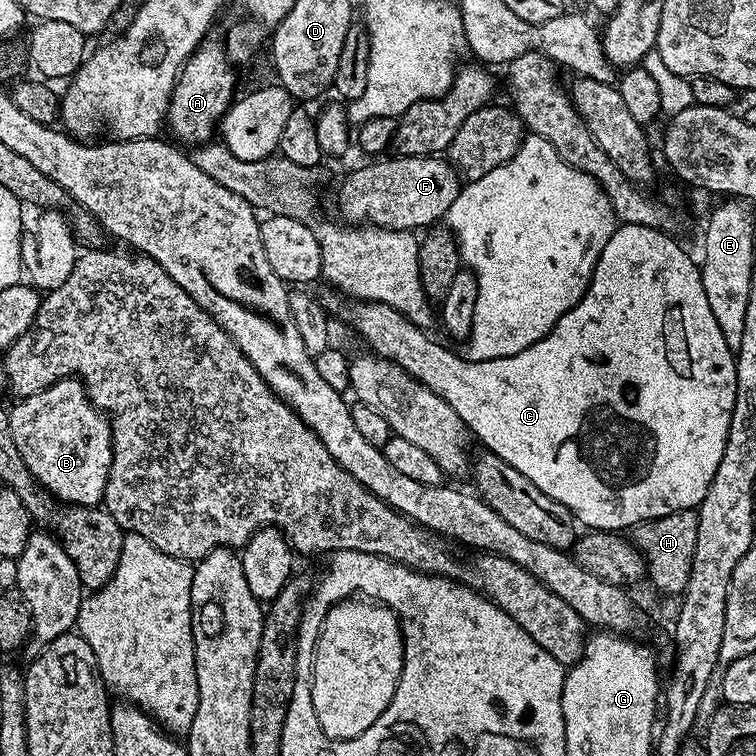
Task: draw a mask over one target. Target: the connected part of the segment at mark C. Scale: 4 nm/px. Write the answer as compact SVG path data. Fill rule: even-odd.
M621 223L616 232L606 242L606 250L598 258L592 271L592 280L588 283L586 294L571 308L548 333L538 342L534 342L526 350L513 356L503 356L493 360L470 360L456 352L451 352L444 344L431 340L424 333L421 325L415 324L410 318L402 315L394 306L386 306L373 300L352 300L349 302L341 293L332 290L328 297L323 297L325 312L341 316L356 332L361 332L365 340L372 346L371 351L383 360L392 360L413 376L415 380L426 385L434 394L441 396L462 418L465 428L473 437L484 443L483 447L493 452L498 458L505 460L518 474L530 478L542 494L546 494L554 502L562 502L572 511L573 517L580 520L588 530L602 532L620 532L646 520L662 518L663 515L674 514L686 509L699 509L702 498L706 498L706 490L710 490L710 482L714 482L714 470L718 470L718 462L722 462L722 450L726 446L726 434L730 430L730 414L734 410L736 397L736 358L733 350L726 344L718 328L718 321L706 300L706 290L703 289L701 269L697 261L688 257L688 252L667 231L638 226L637 224ZM594 347L600 351L596 364L580 364L588 356L588 348Z

